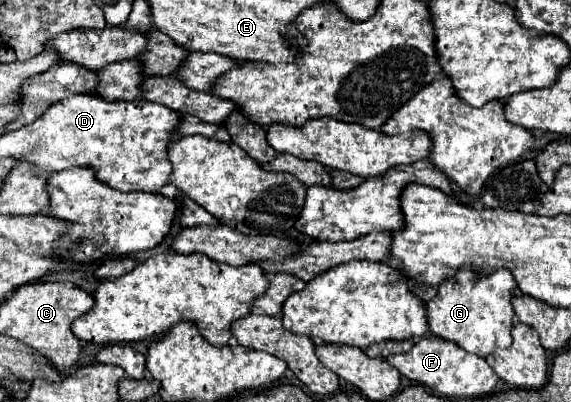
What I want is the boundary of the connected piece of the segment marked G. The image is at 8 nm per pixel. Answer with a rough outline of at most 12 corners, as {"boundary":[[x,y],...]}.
{"boundary":[[459,267],[427,303],[429,331],[479,357],[509,347],[505,269]]}

